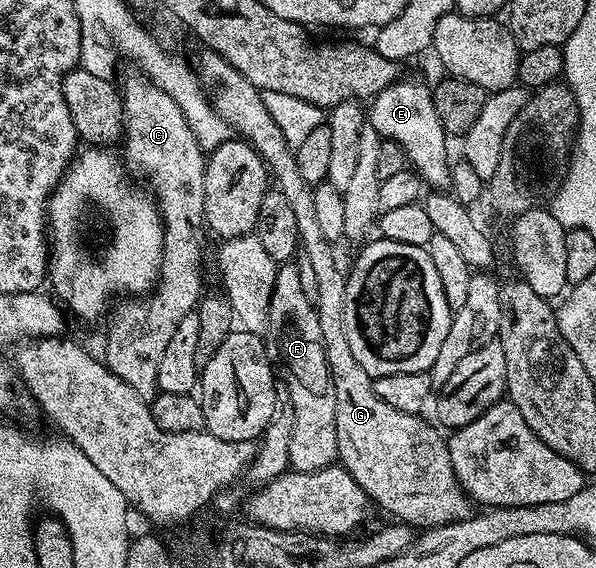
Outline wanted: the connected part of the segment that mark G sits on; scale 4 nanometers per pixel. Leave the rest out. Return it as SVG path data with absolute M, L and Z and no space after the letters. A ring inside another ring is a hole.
M208 50L202 51L202 53L197 64L195 63L195 71L202 88L205 89L205 95L209 97L209 102L218 116L223 117L229 123L230 129L238 137L244 138L264 157L276 187L283 194L283 198L287 198L291 210L295 213L295 222L299 225L299 246L303 251L304 259L309 261L312 269L315 270L316 281L319 284L319 300L315 305L319 318L319 330L323 330L327 366L331 370L331 378L335 382L335 438L337 439L337 460L340 467L347 469L351 478L355 478L357 485L363 489L376 507L378 504L383 511L393 515L391 517L394 521L407 524L414 530L438 528L474 515L474 501L470 500L455 478L446 437L444 435L441 437L442 433L432 423L429 425L424 420L426 418L424 415L395 410L395 406L387 406L387 402L383 402L383 398L379 398L379 394L375 394L374 377L369 376L367 370L363 370L363 366L359 366L355 354L351 354L351 346L347 342L347 330L345 329L346 273L343 268L341 272L336 258L333 257L334 245L323 238L319 217L315 215L313 188L299 174L294 149L289 148L287 139L283 138L281 130L271 118L271 114L267 112L261 98L261 89L251 86L251 82L247 82L247 78L243 78L243 74L239 74L239 70L235 70L235 66L231 66L219 54Z

